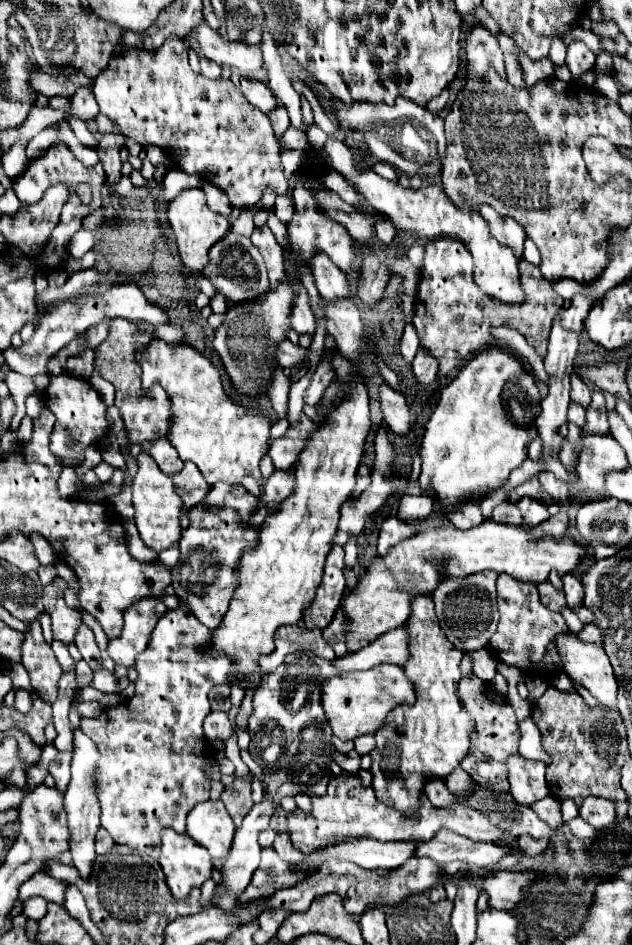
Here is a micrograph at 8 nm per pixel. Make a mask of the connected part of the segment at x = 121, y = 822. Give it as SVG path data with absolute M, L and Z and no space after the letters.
M180 604L180 608L176 610L168 610L164 616L160 616L154 632L152 632L152 640L148 644L148 648L136 658L136 672L138 672L138 680L136 680L136 694L134 698L118 704L116 708L106 708L98 718L82 718L80 720L80 726L84 728L84 732L96 740L98 748L100 748L100 768L96 770L96 786L98 786L98 800L100 800L100 824L102 828L106 828L110 832L110 836L114 838L116 844L128 844L128 846L134 846L134 848L140 848L146 856L152 856L152 860L158 860L160 858L160 832L164 828L172 828L180 834L186 832L186 816L188 812L198 804L198 802L204 802L210 798L210 778L206 776L204 772L204 766L206 762L210 760L212 756L212 750L208 746L208 740L204 736L204 730L202 730L202 722L204 718L210 714L210 700L208 700L208 692L218 686L218 684L224 684L228 682L228 676L232 672L232 660L224 654L212 658L208 654L208 644L212 640L212 634L208 632L208 628L204 628L204 624L200 624L200 620L196 620L196 616L190 612L190 608L186 604Z

